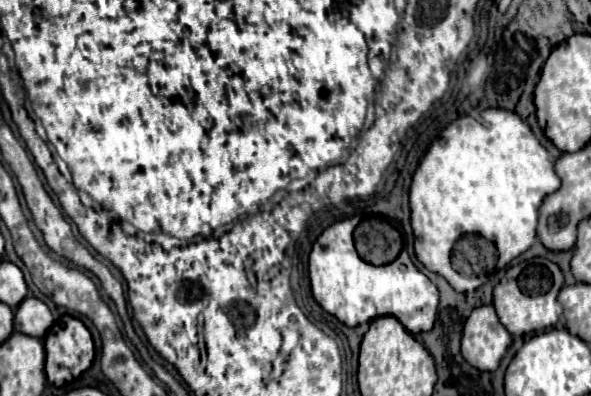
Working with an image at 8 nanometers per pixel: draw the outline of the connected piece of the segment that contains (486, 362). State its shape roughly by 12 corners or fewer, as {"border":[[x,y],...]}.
{"border":[[492,305],[464,323],[462,355],[496,371],[512,343]]}

